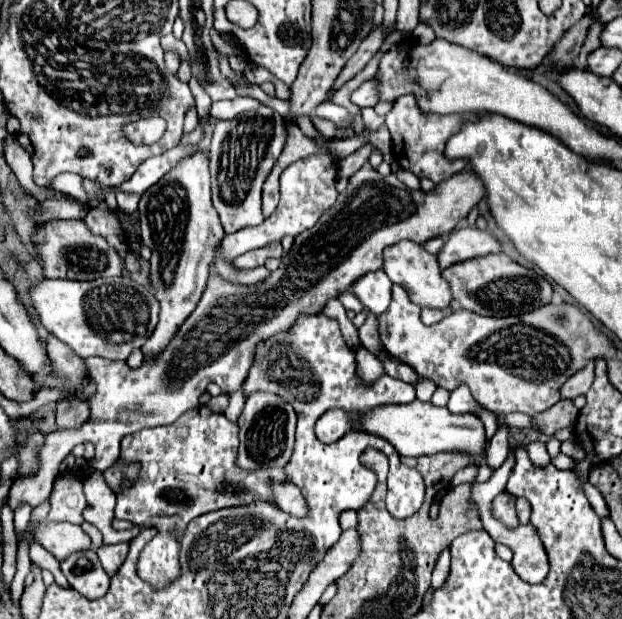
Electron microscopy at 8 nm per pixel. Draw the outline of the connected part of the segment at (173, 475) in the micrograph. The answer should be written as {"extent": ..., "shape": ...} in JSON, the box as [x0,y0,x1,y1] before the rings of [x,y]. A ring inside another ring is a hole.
{"extent":[116,406,290,588],"shape":[[[204,406],[184,412],[168,426],[146,428],[122,440],[122,460],[140,460],[142,476],[138,478],[138,484],[130,488],[130,492],[122,492],[122,496],[118,496],[116,518],[138,526],[158,528],[158,536],[144,546],[142,562],[138,562],[138,574],[142,574],[146,582],[162,588],[162,584],[170,584],[174,580],[180,564],[178,542],[174,540],[172,530],[184,530],[192,518],[230,506],[248,506],[258,500],[276,506],[270,484],[290,482],[286,472],[282,468],[242,472],[234,464],[236,450],[238,426],[224,414],[212,412]],[[174,502],[188,502],[190,506],[184,510],[184,514],[180,514],[180,508],[174,506]]]}

